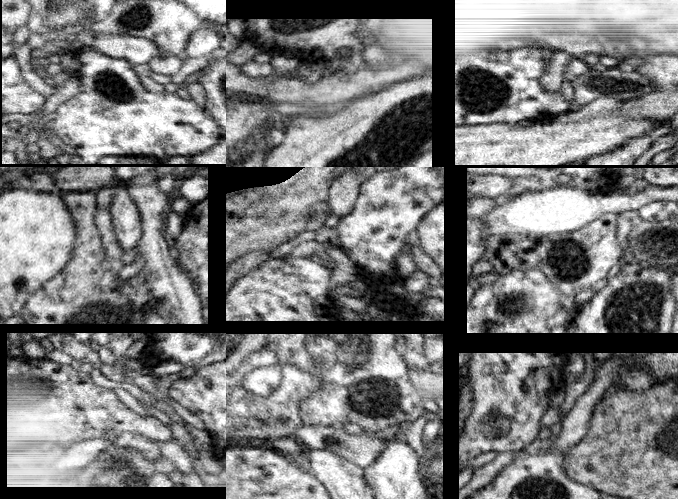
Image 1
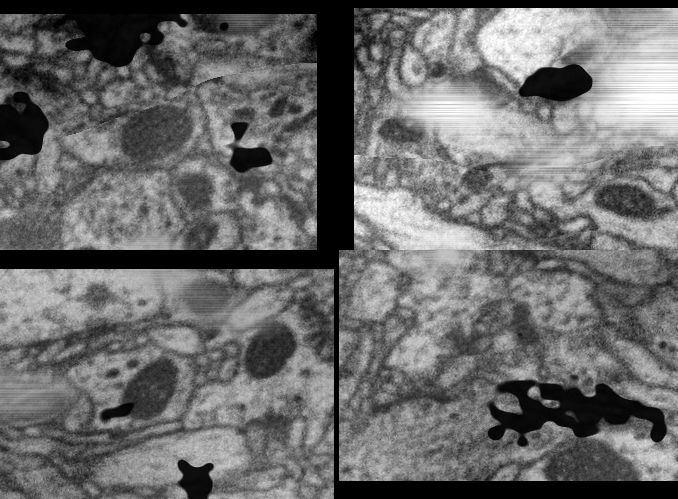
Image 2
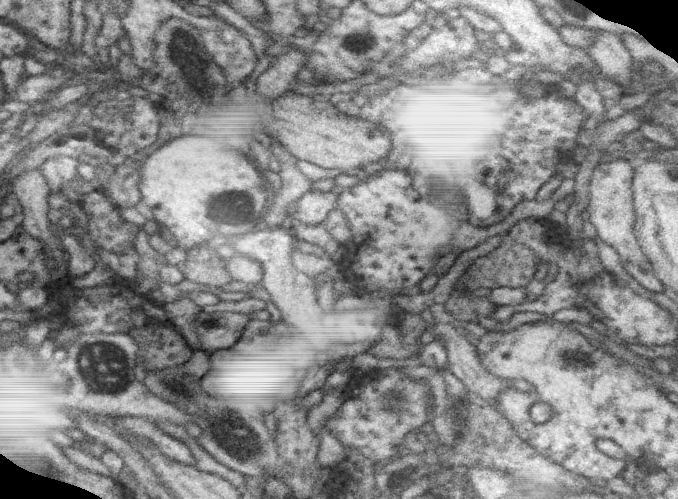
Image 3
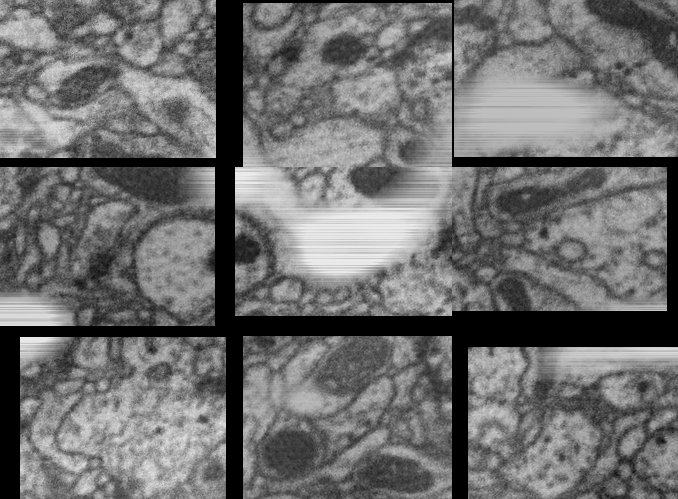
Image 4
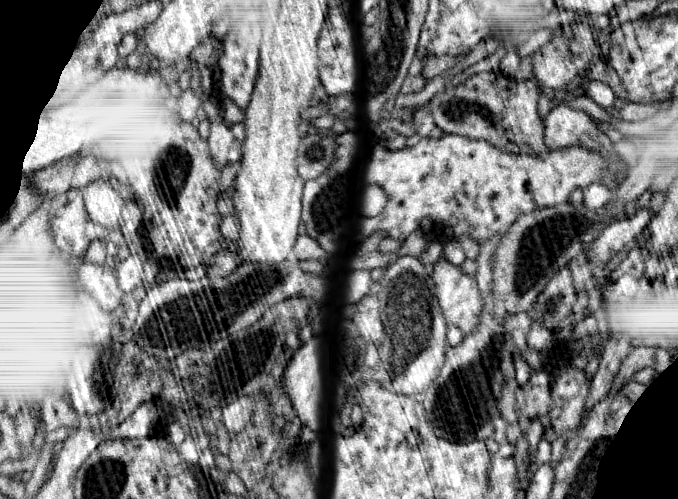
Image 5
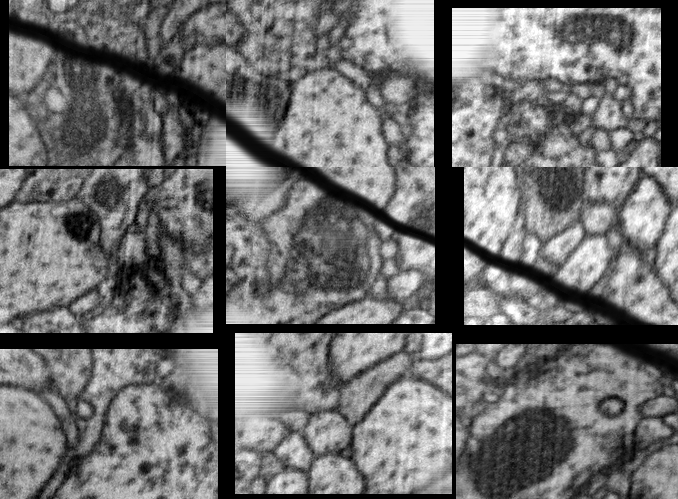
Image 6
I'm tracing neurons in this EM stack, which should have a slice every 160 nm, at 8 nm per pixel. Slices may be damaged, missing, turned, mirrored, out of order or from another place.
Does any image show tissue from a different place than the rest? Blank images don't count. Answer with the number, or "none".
6

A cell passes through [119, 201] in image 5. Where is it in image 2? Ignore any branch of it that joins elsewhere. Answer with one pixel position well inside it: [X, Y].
[266, 303]

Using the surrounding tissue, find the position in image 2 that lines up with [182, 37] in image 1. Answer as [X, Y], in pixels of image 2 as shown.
[186, 324]

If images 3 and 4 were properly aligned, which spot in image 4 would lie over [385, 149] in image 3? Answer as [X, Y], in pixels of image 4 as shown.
[343, 142]

